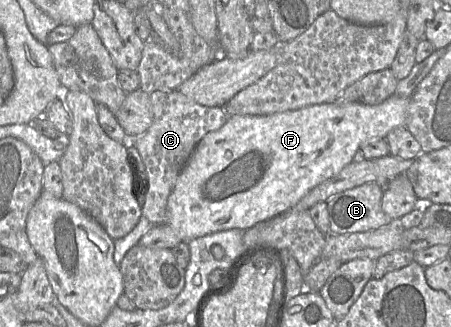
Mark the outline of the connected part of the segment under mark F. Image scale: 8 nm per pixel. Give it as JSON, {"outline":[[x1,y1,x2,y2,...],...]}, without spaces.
{"outline":[[394,93,378,105,323,103,270,115,230,116,219,130,206,134,200,140,186,165,181,170,168,198,167,222,165,225,171,227,182,238,183,242,189,242,195,238,218,231,230,229,246,230,261,222,284,214,292,209,314,187,337,175,345,166,355,161,360,155,360,147,364,142,371,139,385,139,392,129,406,126,408,105,409,98,404,98]]}

